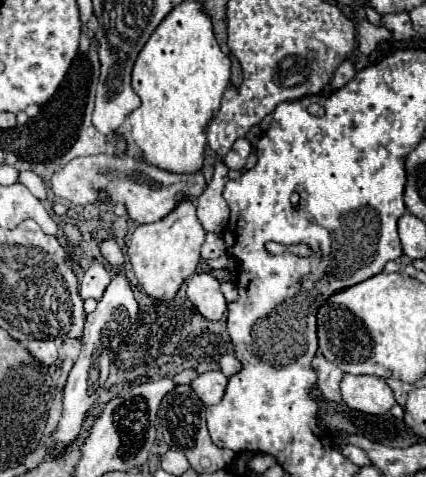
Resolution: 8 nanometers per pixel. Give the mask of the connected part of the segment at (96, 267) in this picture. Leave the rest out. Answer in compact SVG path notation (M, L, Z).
M93 262L87 272L81 278L81 290L79 294L87 300L87 298L95 298L99 300L107 288L107 284L111 282L111 272L105 264L101 262Z

